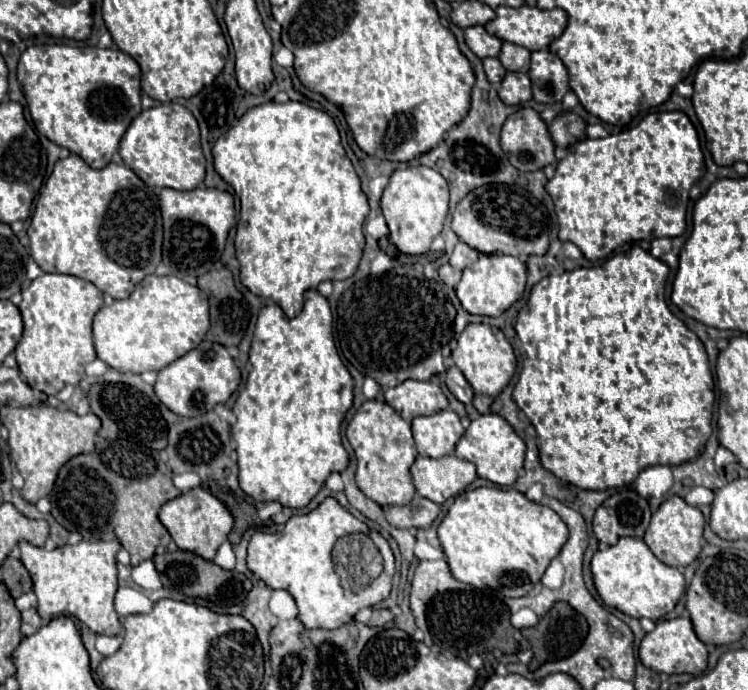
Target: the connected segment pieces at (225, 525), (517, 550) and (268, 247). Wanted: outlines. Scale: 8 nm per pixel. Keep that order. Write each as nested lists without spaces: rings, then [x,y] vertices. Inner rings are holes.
[[[195,487],[189,493],[173,499],[173,501],[167,501],[159,511],[159,519],[167,527],[167,531],[171,533],[171,537],[179,549],[197,553],[203,559],[215,557],[219,545],[227,539],[227,535],[233,527],[231,511],[225,507],[225,503],[221,503],[217,497],[213,497],[203,487]]]
[[[479,487],[473,491],[463,491],[455,497],[453,505],[447,511],[447,517],[437,529],[437,535],[455,579],[469,583],[477,589],[489,587],[501,591],[507,597],[523,597],[541,581],[541,575],[549,567],[551,559],[557,557],[561,547],[567,543],[569,529],[553,509],[529,501],[517,489]]]
[[[299,101],[257,105],[223,139],[215,141],[213,157],[217,173],[235,189],[241,202],[235,251],[241,263],[241,283],[251,293],[273,299],[287,317],[297,317],[307,289],[315,289],[321,281],[347,279],[357,271],[365,247],[363,221],[369,203],[341,145],[337,125],[327,113]]]

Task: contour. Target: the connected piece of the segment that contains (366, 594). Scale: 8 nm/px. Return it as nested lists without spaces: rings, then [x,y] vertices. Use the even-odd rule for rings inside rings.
[[[327,497],[313,511],[291,517],[285,523],[283,531],[277,531],[277,533],[257,531],[253,533],[249,541],[247,567],[261,581],[265,581],[271,589],[285,589],[293,595],[299,607],[299,619],[307,629],[337,629],[349,623],[359,609],[373,607],[381,603],[383,599],[387,599],[391,591],[395,559],[383,559],[381,551],[373,543],[359,553],[359,561],[357,561],[357,531],[343,535],[343,521],[341,521],[343,517],[341,515],[347,515],[347,511],[341,513],[341,505],[333,497]]]

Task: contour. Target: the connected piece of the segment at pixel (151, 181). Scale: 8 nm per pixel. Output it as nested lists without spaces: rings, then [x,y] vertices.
[[[165,103],[141,111],[121,139],[119,153],[149,187],[171,187],[179,191],[195,189],[205,177],[205,157],[199,143],[199,127],[191,111],[177,103]]]

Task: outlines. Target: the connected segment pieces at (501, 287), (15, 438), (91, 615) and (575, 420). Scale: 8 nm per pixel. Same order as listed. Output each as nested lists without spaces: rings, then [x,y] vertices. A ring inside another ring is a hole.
[[[479,255],[479,261],[463,271],[463,277],[457,285],[457,297],[461,305],[473,315],[497,317],[507,311],[515,301],[523,297],[525,291],[527,267],[519,257],[513,255]]]
[[[41,405],[41,407],[1,407],[1,421],[9,431],[11,455],[25,479],[21,489],[23,499],[37,503],[41,497],[47,497],[55,485],[59,469],[79,453],[91,453],[95,449],[95,435],[101,427],[97,415],[77,415],[69,409]]]
[[[27,541],[19,543],[21,561],[31,573],[33,591],[39,599],[37,611],[41,617],[51,619],[53,615],[75,615],[93,633],[119,635],[121,623],[113,607],[113,597],[117,591],[117,551],[121,545],[113,541],[81,541],[77,545],[57,547],[45,551]]]
[[[639,245],[631,247],[625,253],[611,255],[601,265],[583,267],[575,271],[565,271],[563,275],[549,275],[541,279],[533,289],[527,305],[519,311],[515,331],[519,339],[525,343],[525,359],[523,369],[517,381],[517,389],[513,389],[513,399],[519,409],[529,417],[533,427],[537,429],[539,439],[539,459],[547,471],[557,475],[565,483],[573,483],[581,489],[605,491],[613,487],[631,485],[639,471],[651,465],[681,465],[685,461],[695,459],[703,453],[705,443],[711,435],[711,415],[713,415],[713,401],[715,401],[715,383],[709,369],[709,359],[705,353],[705,345],[699,337],[671,313],[665,300],[665,283],[670,269],[661,261],[655,259],[651,253],[643,251]]]

